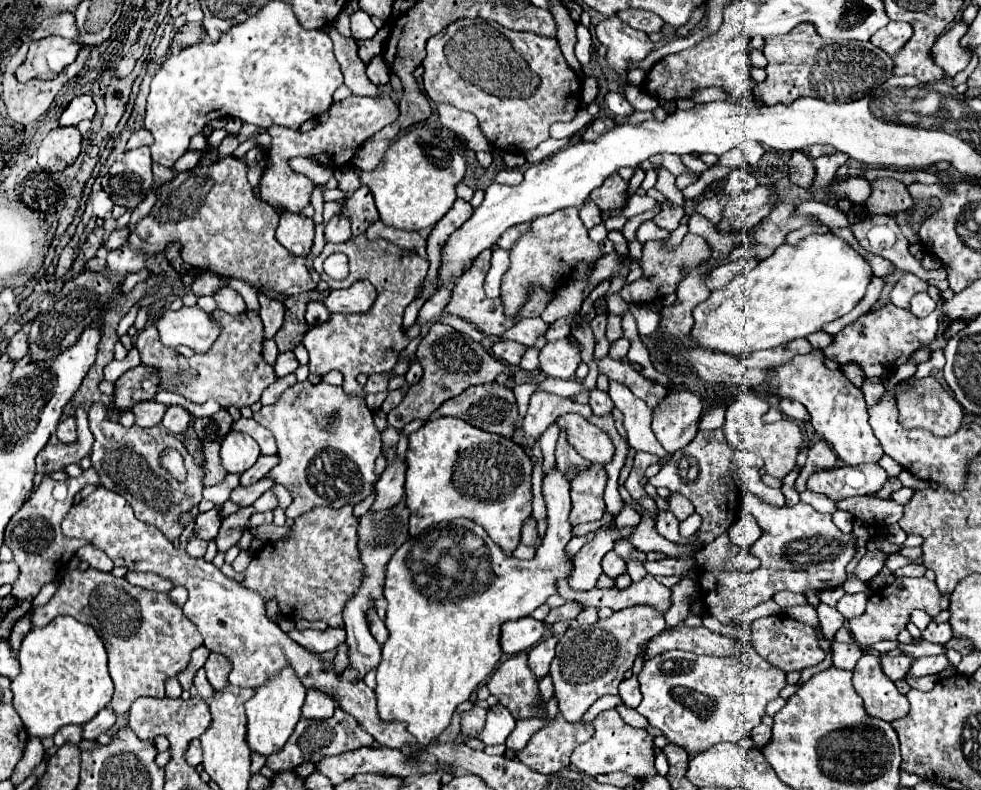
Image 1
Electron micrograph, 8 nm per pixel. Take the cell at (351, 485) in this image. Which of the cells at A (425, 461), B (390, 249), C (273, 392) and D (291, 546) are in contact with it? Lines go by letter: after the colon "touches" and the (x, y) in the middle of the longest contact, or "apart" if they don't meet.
A: apart
B: touches (352, 395)
C: touches (280, 395)
D: touches (323, 506)

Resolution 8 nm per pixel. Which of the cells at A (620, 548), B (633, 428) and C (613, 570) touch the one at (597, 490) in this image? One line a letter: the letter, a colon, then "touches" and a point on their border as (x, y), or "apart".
A: apart
B: apart
C: apart

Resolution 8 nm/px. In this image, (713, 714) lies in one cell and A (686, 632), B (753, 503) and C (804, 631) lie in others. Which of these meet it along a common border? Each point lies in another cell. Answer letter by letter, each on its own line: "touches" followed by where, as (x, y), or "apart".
A: touches (692, 652)
B: touches (719, 620)
C: touches (760, 654)

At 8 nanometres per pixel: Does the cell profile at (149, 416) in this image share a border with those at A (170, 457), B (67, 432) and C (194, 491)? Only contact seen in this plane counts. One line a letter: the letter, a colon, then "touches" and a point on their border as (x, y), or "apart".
A: apart
B: apart
C: touches (147, 427)

